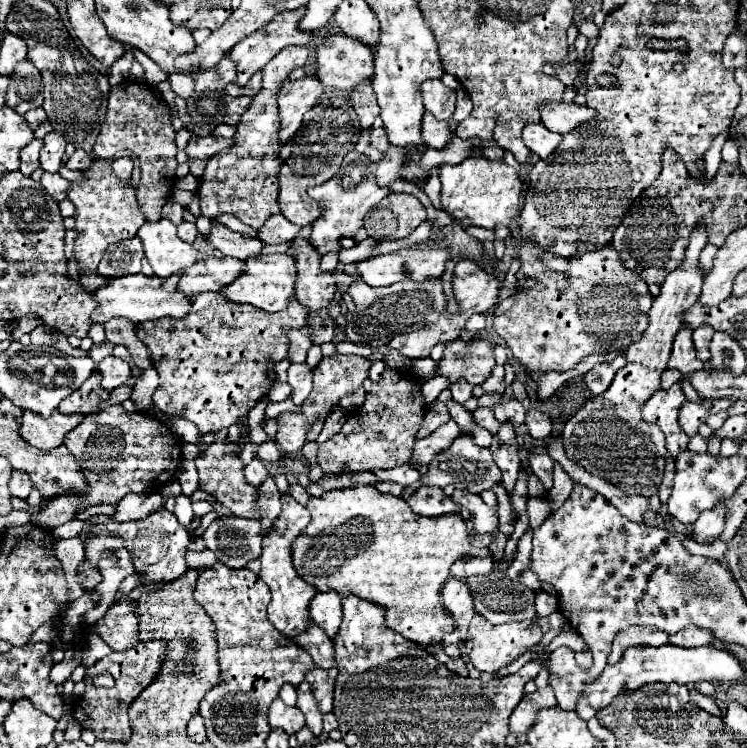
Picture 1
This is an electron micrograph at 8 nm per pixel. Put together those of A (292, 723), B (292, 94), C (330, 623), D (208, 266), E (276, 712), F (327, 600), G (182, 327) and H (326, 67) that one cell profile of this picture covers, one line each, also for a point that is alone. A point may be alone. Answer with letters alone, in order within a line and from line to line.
A E
B
C F
D
G
H

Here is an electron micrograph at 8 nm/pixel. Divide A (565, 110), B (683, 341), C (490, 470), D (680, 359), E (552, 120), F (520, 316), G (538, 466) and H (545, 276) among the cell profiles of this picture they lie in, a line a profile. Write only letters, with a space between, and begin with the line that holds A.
A E
B D
C
F H
G

